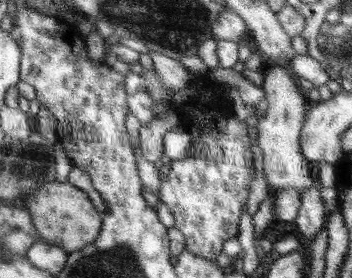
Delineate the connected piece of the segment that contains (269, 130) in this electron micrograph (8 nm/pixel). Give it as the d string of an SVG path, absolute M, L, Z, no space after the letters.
M287 62L270 65L267 74L264 75L265 91L269 108L265 112L265 117L259 119L257 128L256 144L263 152L263 174L266 183L271 191L293 187L299 192L306 188L317 185L315 175L311 174L309 160L301 155L300 135L306 118L305 104L307 97L301 95L297 90L295 77Z

